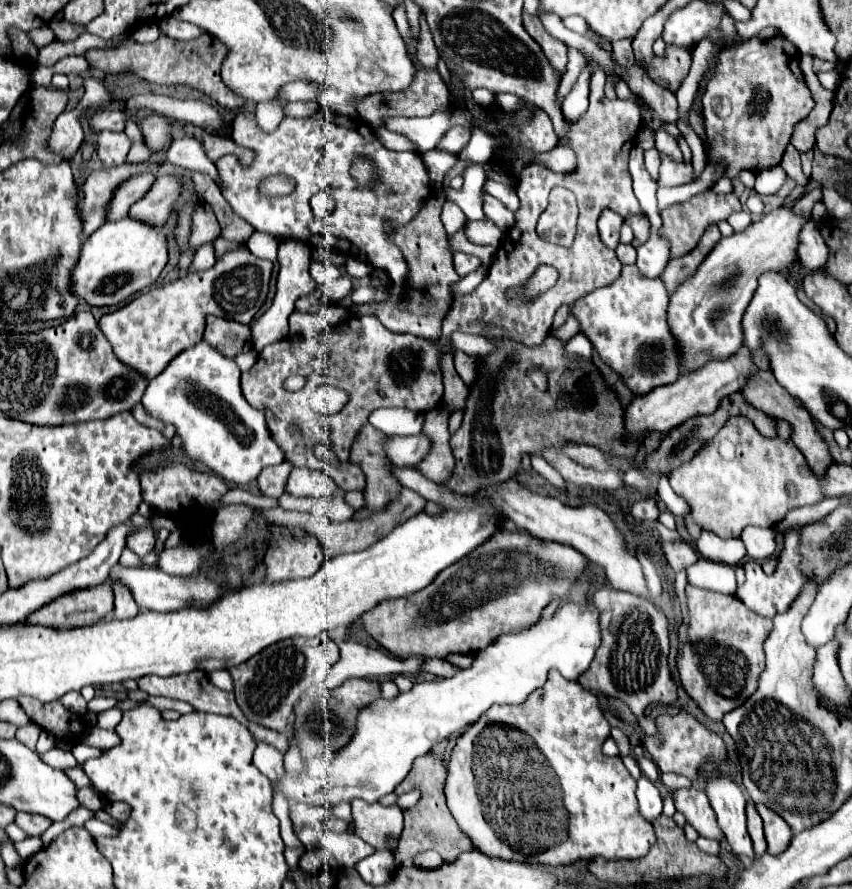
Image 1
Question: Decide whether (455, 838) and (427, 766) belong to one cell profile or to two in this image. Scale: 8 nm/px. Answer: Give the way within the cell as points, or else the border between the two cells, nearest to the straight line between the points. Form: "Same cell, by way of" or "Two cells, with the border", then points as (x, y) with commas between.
Same cell, by way of (434, 812)

